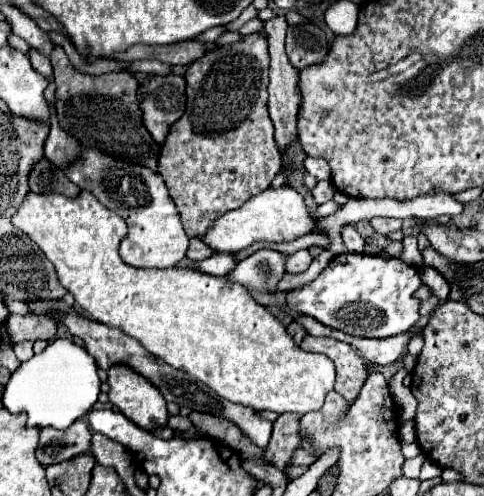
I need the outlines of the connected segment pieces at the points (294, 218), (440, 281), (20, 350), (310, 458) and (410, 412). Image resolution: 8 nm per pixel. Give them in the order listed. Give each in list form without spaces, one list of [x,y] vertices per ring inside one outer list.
[[[282,185],[278,189],[268,187],[262,193],[254,195],[250,201],[246,201],[242,207],[232,209],[222,217],[216,217],[216,221],[204,233],[202,241],[214,251],[244,251],[254,241],[276,241],[276,243],[294,241],[300,235],[310,233],[312,229],[314,219],[308,215],[304,197],[292,187]]]
[[[424,267],[424,269],[420,271],[420,279],[422,279],[422,283],[432,291],[432,295],[436,295],[440,301],[448,301],[450,287],[448,287],[446,279],[444,279],[440,273],[436,273],[436,269]]]
[[[24,341],[24,343],[14,343],[14,353],[20,361],[28,361],[34,353],[32,353],[32,343]]]
[[[302,447],[302,449],[298,449],[298,451],[294,453],[294,465],[306,465],[306,467],[310,467],[316,459],[318,459],[316,453],[312,453],[312,451],[306,449],[306,447]]]
[[[400,369],[392,381],[390,381],[390,393],[394,397],[394,403],[398,407],[398,413],[400,413],[400,423],[406,423],[414,417],[414,411],[416,411],[416,399],[412,395],[412,391],[408,387],[402,385],[404,377],[408,375],[408,369]]]

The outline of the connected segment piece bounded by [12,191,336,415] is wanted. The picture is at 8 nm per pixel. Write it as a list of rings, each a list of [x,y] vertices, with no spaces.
[[[30,191],[14,213],[12,225],[24,231],[46,253],[60,283],[92,319],[132,335],[152,355],[194,375],[220,397],[252,407],[254,411],[294,411],[304,415],[318,411],[324,405],[326,393],[332,391],[336,377],[334,363],[326,355],[306,353],[296,347],[286,327],[258,305],[248,289],[232,285],[226,275],[212,277],[186,265],[174,265],[172,269],[132,269],[126,265],[118,255],[118,243],[126,233],[126,223],[100,205],[92,193],[80,191],[76,197],[64,197],[58,193],[36,195]]]

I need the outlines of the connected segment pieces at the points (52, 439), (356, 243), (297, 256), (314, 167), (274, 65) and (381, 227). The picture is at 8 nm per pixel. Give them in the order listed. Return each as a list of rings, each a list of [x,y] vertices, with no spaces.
[[[82,419],[76,421],[76,425],[70,425],[64,431],[44,427],[44,429],[40,429],[36,459],[44,467],[72,459],[72,457],[92,449],[90,437],[92,437],[92,431]]]
[[[354,227],[344,229],[344,231],[342,231],[342,239],[344,239],[344,245],[348,247],[350,253],[364,253],[366,241],[360,237],[360,233],[358,233]]]
[[[298,251],[294,255],[288,255],[286,271],[288,273],[304,273],[312,263],[312,255],[308,251]]]
[[[306,157],[304,159],[304,167],[310,175],[314,175],[316,179],[330,179],[330,167],[324,159],[316,159],[316,157]]]
[[[276,15],[274,19],[270,21],[264,21],[264,33],[268,37],[268,43],[270,43],[270,85],[268,85],[268,93],[270,93],[270,99],[268,99],[268,109],[270,109],[270,119],[274,123],[274,141],[278,145],[280,151],[286,151],[290,149],[296,139],[298,139],[298,133],[296,133],[296,113],[298,113],[298,107],[300,107],[300,93],[298,93],[298,69],[294,65],[290,65],[288,61],[288,55],[284,51],[284,37],[286,37],[286,19],[284,15]]]
[[[376,217],[370,221],[370,225],[374,227],[376,233],[382,233],[382,235],[388,235],[392,231],[398,231],[402,227],[402,221],[400,219],[386,219],[386,217]]]

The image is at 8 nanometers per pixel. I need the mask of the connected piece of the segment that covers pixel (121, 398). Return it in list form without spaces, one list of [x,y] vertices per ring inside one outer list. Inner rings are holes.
[[[114,365],[112,369],[108,369],[108,385],[110,385],[110,393],[108,393],[110,403],[116,405],[118,411],[124,417],[128,417],[134,425],[146,431],[168,427],[168,409],[162,393],[156,387],[152,387],[152,383],[148,383],[144,377],[140,377],[136,371],[132,371],[126,365]]]

